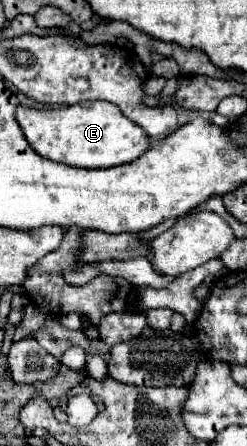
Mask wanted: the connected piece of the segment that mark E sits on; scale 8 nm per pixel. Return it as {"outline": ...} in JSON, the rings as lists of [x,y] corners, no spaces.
{"outline":[[[81,102],[61,110],[33,110],[21,106],[17,120],[27,142],[39,156],[75,168],[113,168],[129,164],[151,146],[147,132],[139,130],[139,126],[125,118],[119,106],[111,102]]]}

